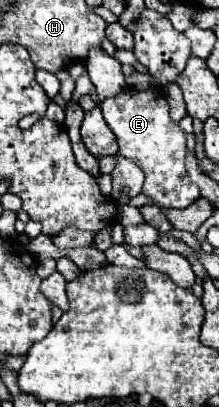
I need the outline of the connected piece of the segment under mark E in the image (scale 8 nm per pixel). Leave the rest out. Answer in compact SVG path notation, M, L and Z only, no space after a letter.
M125 88L101 104L101 112L119 142L119 154L137 162L145 174L143 194L163 208L187 208L199 198L199 188L185 172L187 134L169 116L169 104L163 90L133 90Z

